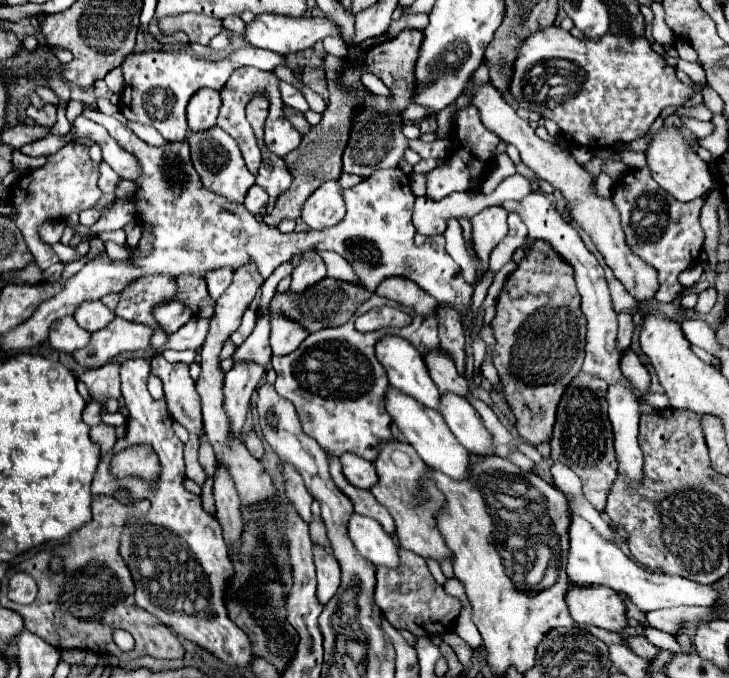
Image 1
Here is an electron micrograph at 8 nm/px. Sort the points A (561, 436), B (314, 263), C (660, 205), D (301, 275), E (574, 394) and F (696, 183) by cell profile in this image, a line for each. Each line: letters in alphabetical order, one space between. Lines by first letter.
A E
B D
C
F

